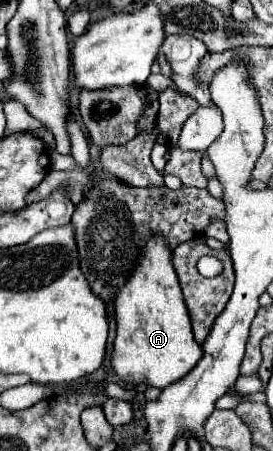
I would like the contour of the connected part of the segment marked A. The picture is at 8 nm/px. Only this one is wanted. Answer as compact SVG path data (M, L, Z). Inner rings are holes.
M152 238L136 268L132 280L116 298L118 328L112 350L112 370L128 388L146 384L164 390L186 376L202 360L204 350L192 334L182 288L172 266L172 252L168 252L164 240Z

